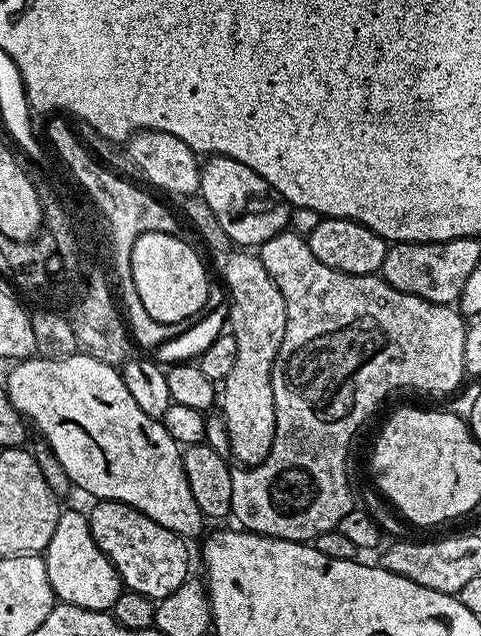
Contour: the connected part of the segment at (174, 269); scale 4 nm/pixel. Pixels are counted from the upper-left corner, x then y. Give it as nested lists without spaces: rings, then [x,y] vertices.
[[[161,231],[142,233],[134,241],[132,276],[134,285],[138,285],[138,297],[142,297],[142,305],[154,321],[184,325],[209,306],[208,271],[199,253],[180,238],[179,234],[167,235]]]

